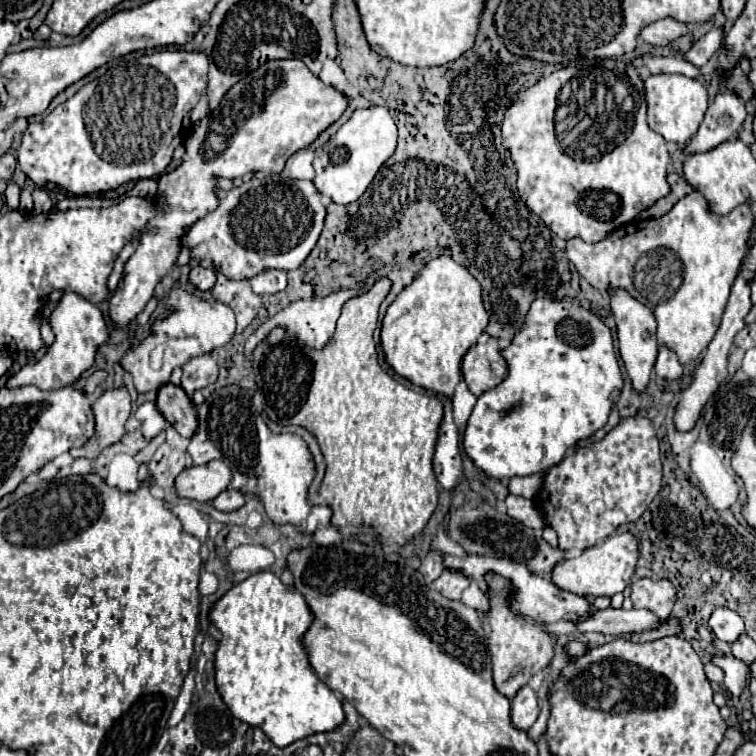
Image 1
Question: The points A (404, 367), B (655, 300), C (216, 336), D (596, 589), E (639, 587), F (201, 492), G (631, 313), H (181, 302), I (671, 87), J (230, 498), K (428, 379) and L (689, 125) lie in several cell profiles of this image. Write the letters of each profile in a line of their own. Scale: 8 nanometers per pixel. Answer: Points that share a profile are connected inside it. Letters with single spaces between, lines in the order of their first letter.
A K
B
C H
D
E
F
G
I L
J

